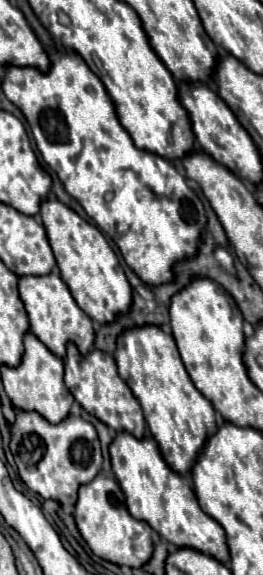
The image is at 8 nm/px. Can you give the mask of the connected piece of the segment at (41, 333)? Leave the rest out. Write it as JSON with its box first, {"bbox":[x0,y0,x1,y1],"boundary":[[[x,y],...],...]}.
{"bbox":[19,273,95,357],"boundary":[[[49,273],[49,275],[25,275],[19,277],[19,295],[25,303],[25,311],[29,315],[29,325],[31,333],[57,357],[65,355],[65,345],[67,341],[75,341],[83,353],[87,349],[93,349],[93,339],[95,339],[95,327],[93,321],[87,313],[83,313],[75,299],[71,297],[67,285],[61,281],[59,273]]]}

